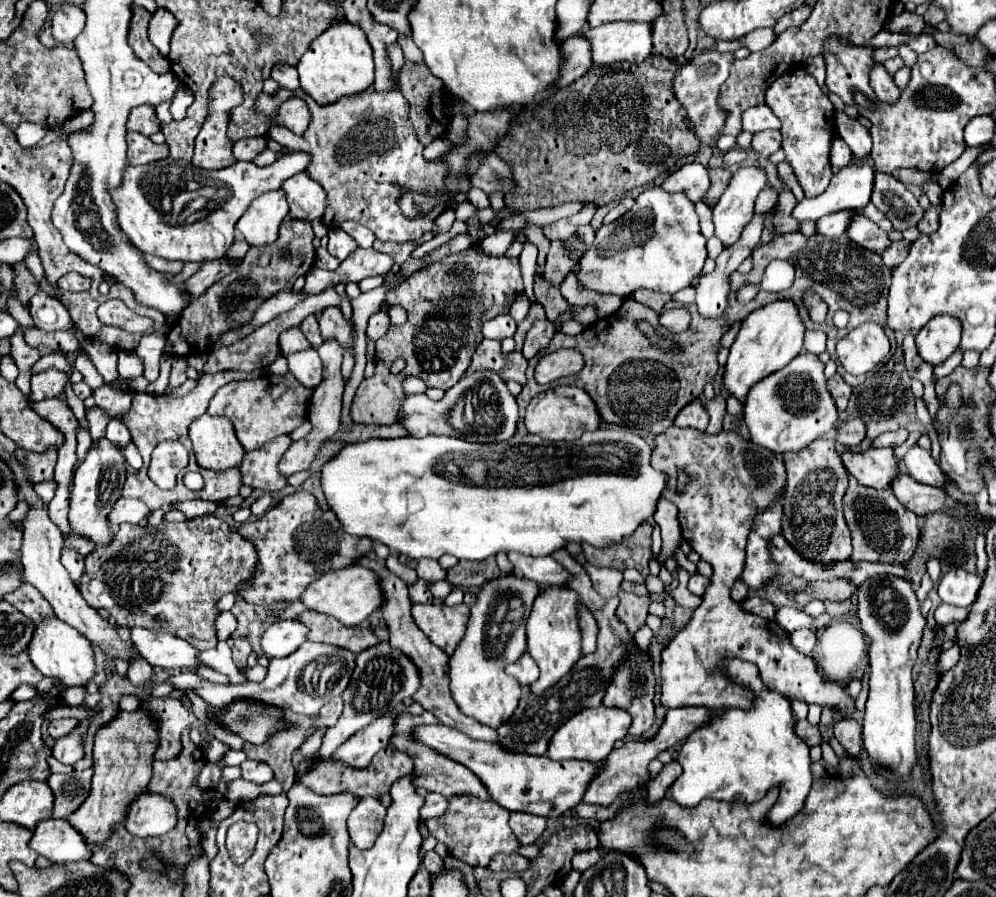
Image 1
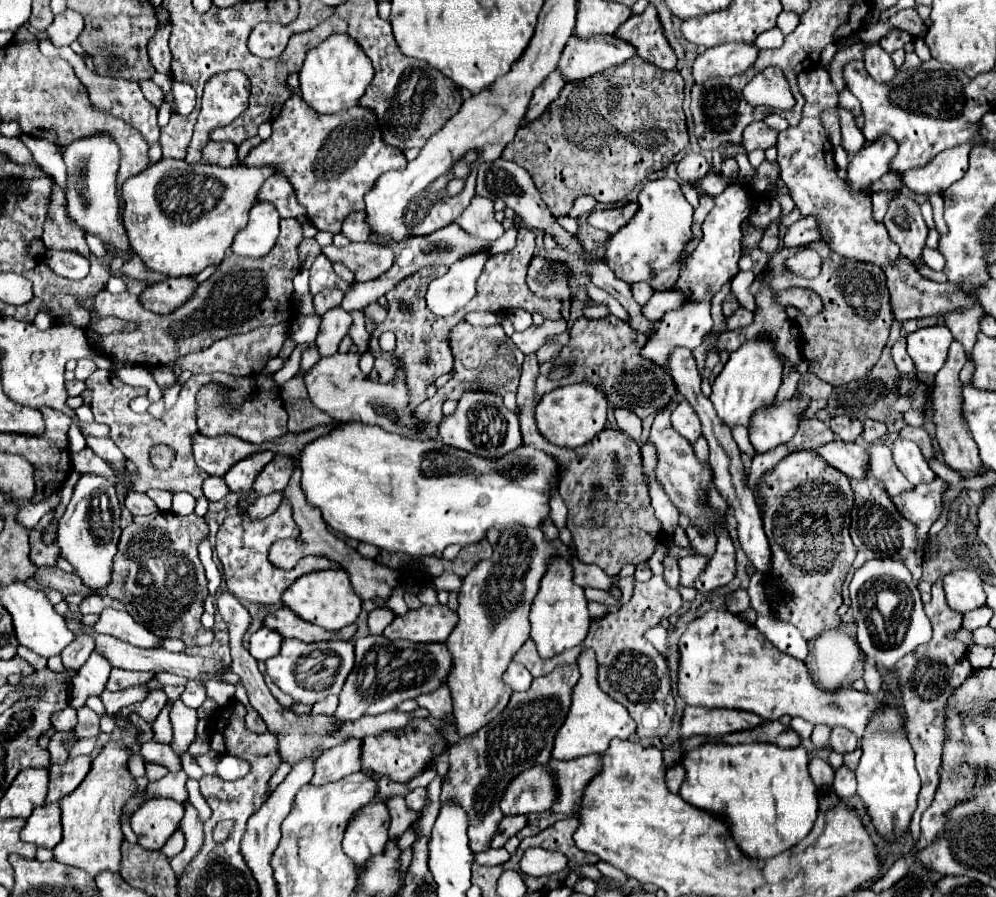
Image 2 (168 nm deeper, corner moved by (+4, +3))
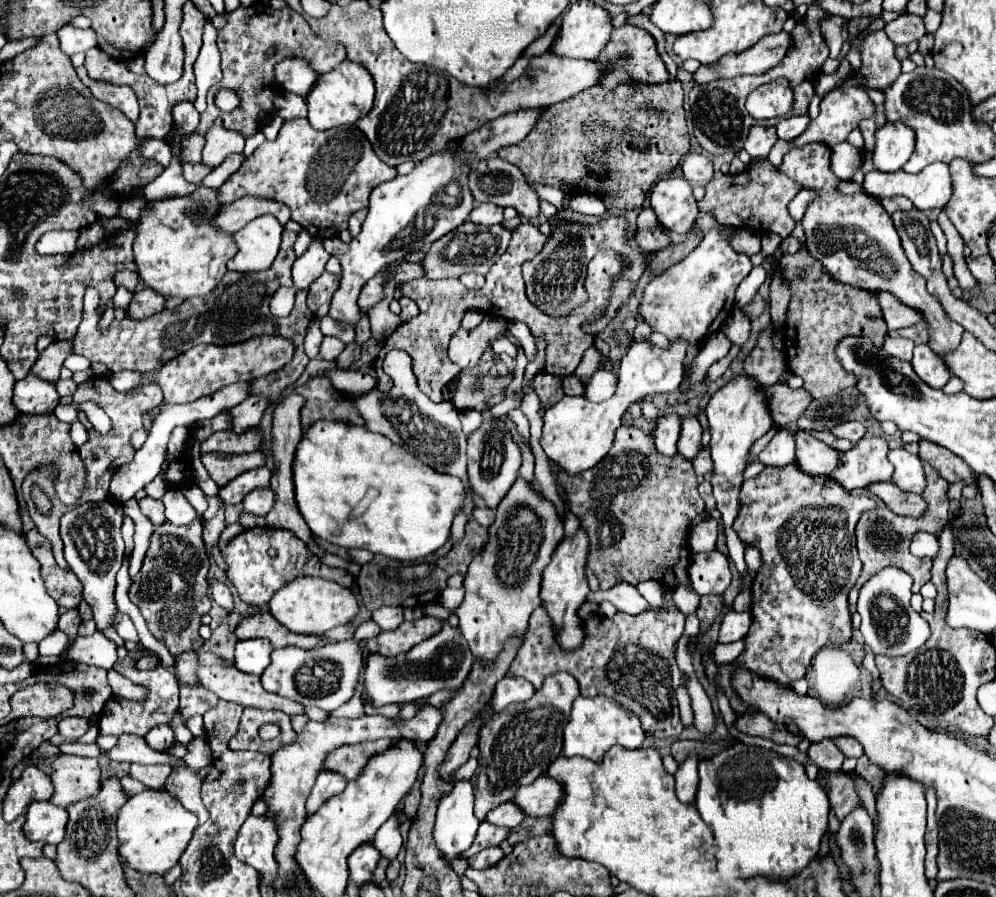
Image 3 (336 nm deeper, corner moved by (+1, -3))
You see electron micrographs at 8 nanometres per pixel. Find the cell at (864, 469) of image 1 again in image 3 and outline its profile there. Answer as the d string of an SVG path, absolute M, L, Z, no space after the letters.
M795 432L795 444L797 444L797 456L795 462L799 470L813 476L829 476L837 464L839 464L839 452L829 448L823 442L817 442L809 432Z

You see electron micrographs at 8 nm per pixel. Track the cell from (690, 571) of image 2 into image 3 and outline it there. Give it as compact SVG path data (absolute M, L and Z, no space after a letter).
M679 586L675 592L673 592L673 604L677 604L679 610L683 610L685 616L693 614L697 610L697 592L691 592L687 586Z

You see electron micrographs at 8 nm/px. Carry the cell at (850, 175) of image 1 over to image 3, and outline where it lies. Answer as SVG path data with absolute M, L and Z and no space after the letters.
M887 122L877 128L873 164L881 172L901 170L915 150L915 134L901 122Z

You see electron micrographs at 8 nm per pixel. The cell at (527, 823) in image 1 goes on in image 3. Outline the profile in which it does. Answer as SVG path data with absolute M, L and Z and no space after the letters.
M481 822L479 830L477 830L477 836L473 840L473 846L465 852L465 858L489 848L489 846L499 846L501 840L507 838L507 828L501 828L501 826L493 826L493 824L487 824L487 822Z

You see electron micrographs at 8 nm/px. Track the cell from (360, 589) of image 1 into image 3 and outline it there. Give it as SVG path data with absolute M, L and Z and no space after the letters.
M301 576L301 578L295 578L293 582L287 582L269 600L267 606L273 618L281 622L287 630L295 634L311 634L311 636L319 636L339 624L347 624L359 612L357 598L349 588L325 578L309 578L309 576Z

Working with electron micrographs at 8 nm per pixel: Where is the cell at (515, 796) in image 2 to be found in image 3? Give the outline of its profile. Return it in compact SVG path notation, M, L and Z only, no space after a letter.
M511 802L497 806L493 812L489 812L485 816L485 822L495 824L495 826L503 826L503 828L515 828L521 824L521 820L523 820L521 810L517 810L517 806L513 806Z

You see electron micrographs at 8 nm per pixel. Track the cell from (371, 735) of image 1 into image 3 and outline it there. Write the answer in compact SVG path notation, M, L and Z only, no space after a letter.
M319 772L315 784L313 784L313 790L307 798L307 814L313 814L319 810L319 806L323 802L327 802L331 796L337 796L345 790L347 782L339 776L339 774L333 774L333 772Z

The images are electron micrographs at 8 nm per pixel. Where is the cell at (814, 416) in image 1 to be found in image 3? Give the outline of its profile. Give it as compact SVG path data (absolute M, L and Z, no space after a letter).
M779 430L773 440L767 444L767 448L759 454L759 462L773 468L783 468L791 462L795 462L795 440L793 432Z

